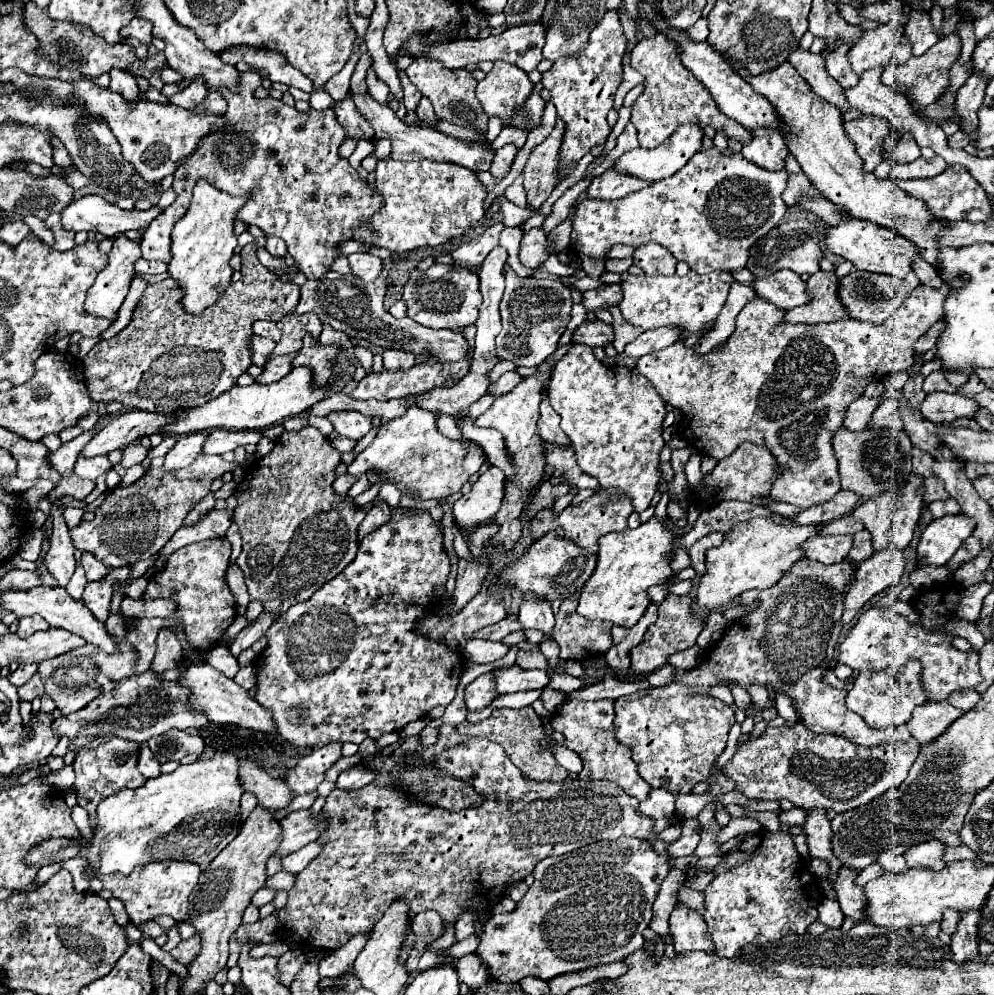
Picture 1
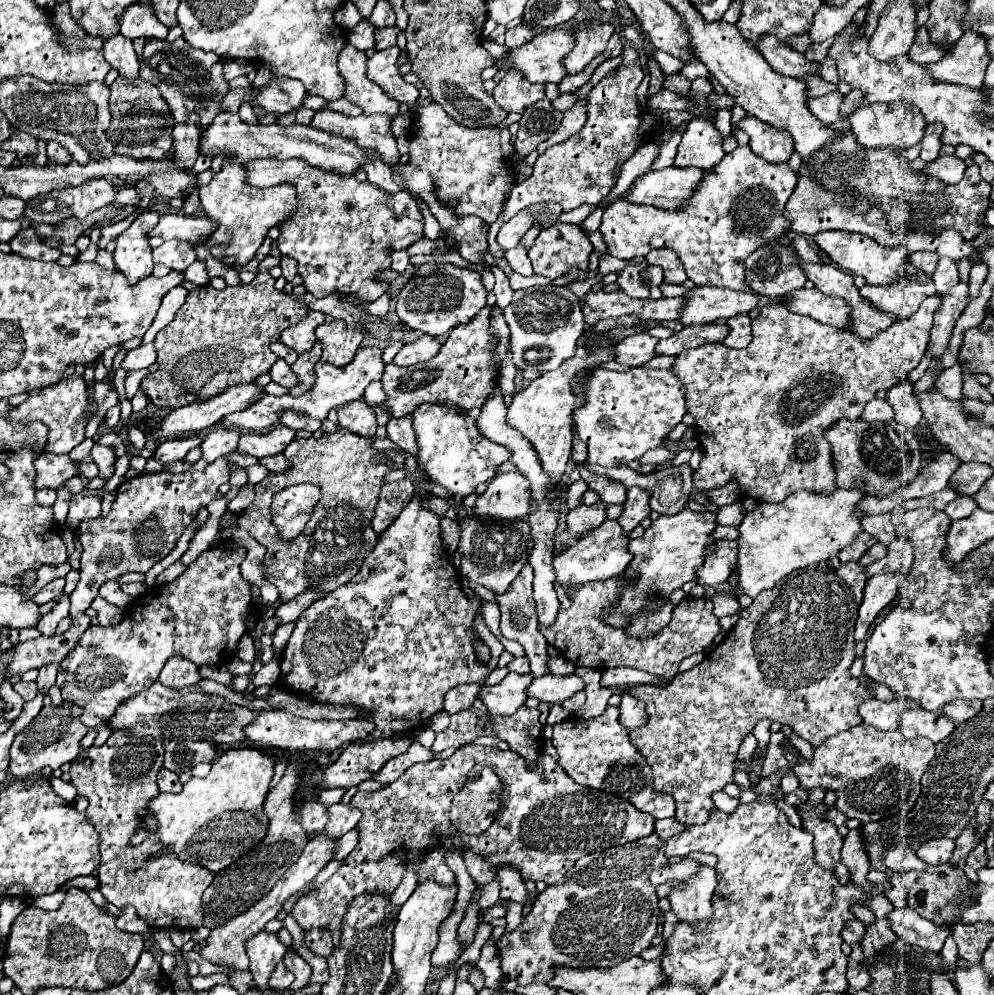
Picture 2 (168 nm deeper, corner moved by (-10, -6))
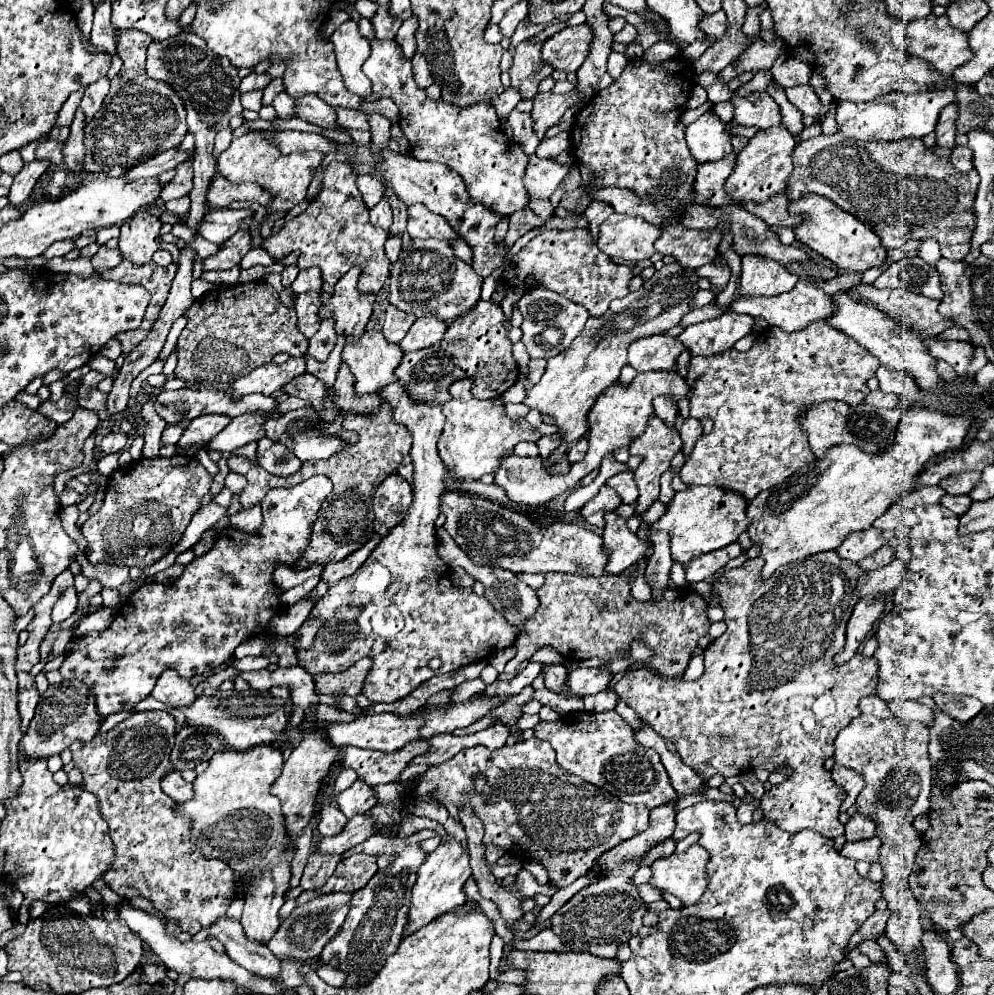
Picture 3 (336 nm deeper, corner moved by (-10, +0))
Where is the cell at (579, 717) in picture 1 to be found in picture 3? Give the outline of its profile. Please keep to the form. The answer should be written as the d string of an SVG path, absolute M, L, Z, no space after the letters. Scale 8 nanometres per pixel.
M614 710L602 714L578 712L564 716L558 722L540 722L534 726L534 736L552 744L556 762L564 770L608 790L626 804L646 804L648 808L656 808L678 800L658 752L640 746L634 740L632 728Z

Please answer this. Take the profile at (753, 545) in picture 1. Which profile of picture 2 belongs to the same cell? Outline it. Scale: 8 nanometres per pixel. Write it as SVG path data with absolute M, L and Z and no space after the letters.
M838 488L830 496L796 492L780 504L760 502L756 510L748 512L738 526L738 564L734 568L738 582L732 588L732 594L746 594L750 598L756 598L760 592L774 588L792 570L834 558L840 548L850 544L850 540L862 532L862 516L856 512L860 498L864 498L864 494L858 488Z

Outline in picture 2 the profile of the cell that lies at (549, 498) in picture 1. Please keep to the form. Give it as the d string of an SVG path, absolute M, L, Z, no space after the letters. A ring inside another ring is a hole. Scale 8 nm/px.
M582 479L575 481L566 490L566 504L569 510L574 509L580 502L582 502L582 494L588 490L589 487ZM580 488L580 490L578 490Z

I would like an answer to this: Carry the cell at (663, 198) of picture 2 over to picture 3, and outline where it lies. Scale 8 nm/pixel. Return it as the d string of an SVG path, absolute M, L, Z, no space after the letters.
M736 152L728 154L722 160L700 164L698 166L698 178L694 182L694 196L696 202L714 204L714 206L730 206L734 200L724 190L724 184L734 170L736 164Z

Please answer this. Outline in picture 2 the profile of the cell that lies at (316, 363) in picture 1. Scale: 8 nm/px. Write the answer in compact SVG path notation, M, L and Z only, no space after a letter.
M332 320L316 328L316 338L322 344L320 360L344 368L354 358L364 334L360 330L348 330L340 320Z

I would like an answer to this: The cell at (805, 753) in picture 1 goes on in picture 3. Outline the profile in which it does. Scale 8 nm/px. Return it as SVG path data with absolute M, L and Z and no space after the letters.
M860 714L854 718L836 738L834 760L840 766L854 768L864 776L866 786L860 792L856 804L858 812L868 814L876 822L876 836L882 840L880 864L882 864L882 898L888 902L892 916L888 918L886 936L898 950L904 952L908 962L918 972L918 950L920 950L920 910L918 900L910 892L908 876L912 872L914 856L920 848L920 834L912 822L922 814L922 802L930 804L932 790L932 766L926 758L928 730L922 722L902 722L898 718L878 720L874 716Z

